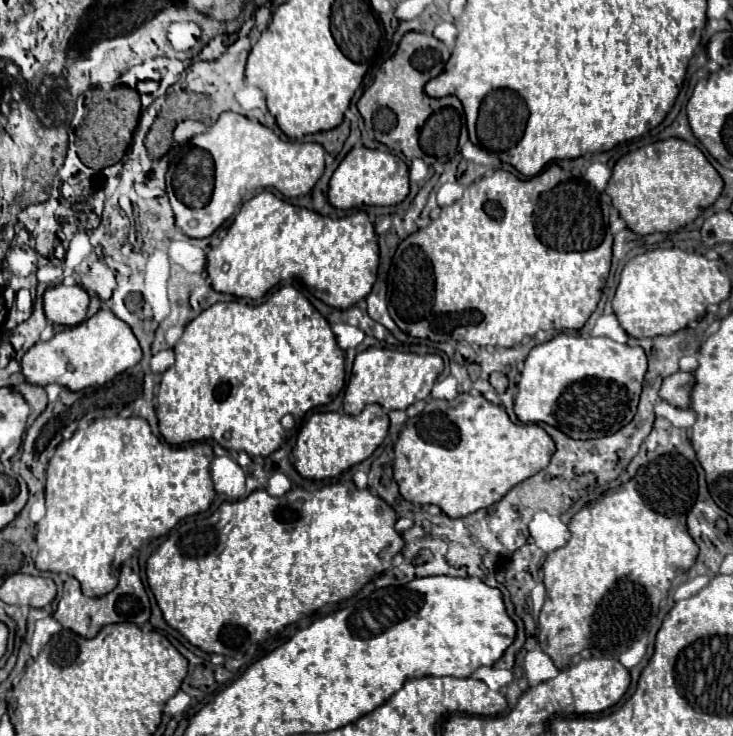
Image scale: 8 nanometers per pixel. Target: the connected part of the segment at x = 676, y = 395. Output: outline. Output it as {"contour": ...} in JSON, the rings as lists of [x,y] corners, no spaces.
{"contour":[[[678,371],[662,381],[660,397],[676,407],[688,407],[690,405],[690,393],[696,379],[688,371]]]}

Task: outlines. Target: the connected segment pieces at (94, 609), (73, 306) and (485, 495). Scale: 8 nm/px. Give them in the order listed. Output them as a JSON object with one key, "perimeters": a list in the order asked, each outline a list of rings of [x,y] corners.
{"perimeters":[[[[122,565],[120,579],[118,579],[118,585],[114,587],[114,591],[110,591],[98,599],[90,599],[90,597],[82,595],[80,583],[74,577],[68,577],[64,581],[62,597],[54,611],[54,619],[64,629],[70,629],[76,635],[82,635],[86,639],[92,639],[108,623],[134,623],[134,625],[142,627],[150,619],[150,601],[148,601],[144,585],[140,581],[140,575],[136,575],[128,565]]],[[[60,285],[46,289],[44,293],[44,313],[52,325],[72,327],[86,317],[88,293],[80,285]]],[[[460,393],[454,401],[428,401],[420,415],[406,421],[394,445],[394,479],[406,501],[420,507],[438,505],[448,517],[466,517],[498,503],[514,485],[548,467],[552,453],[554,441],[540,425],[514,425],[504,407],[492,405],[482,395]]]]}

